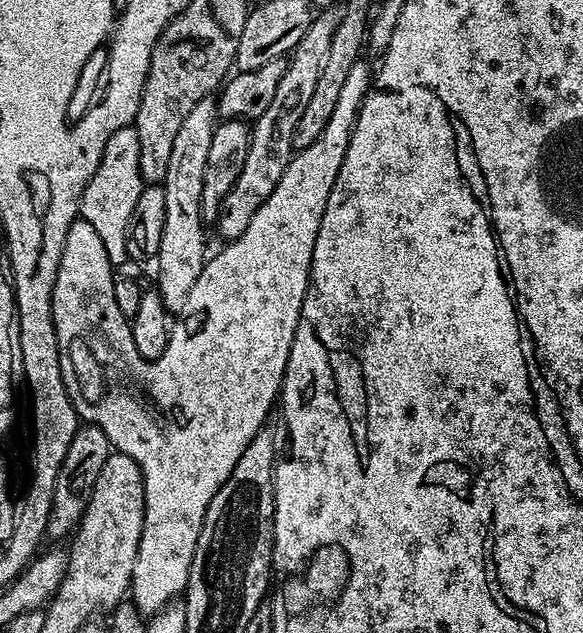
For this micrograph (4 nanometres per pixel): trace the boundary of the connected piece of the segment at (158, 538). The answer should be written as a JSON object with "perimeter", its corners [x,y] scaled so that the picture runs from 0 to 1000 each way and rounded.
{"perimeter":[[[616,93],[600,107],[557,205],[539,226],[513,237],[496,254],[484,283],[477,283],[477,295],[463,302],[463,314],[436,333],[429,359],[422,359],[408,378],[389,382],[379,400],[365,406],[362,401],[352,411],[346,434],[340,434],[340,447],[326,453],[326,466],[316,480],[316,507],[304,513],[300,509],[298,536],[288,537],[285,555],[278,555],[271,567],[244,567],[230,548],[221,502],[202,488],[196,469],[201,442],[192,434],[196,420],[161,359],[142,346],[132,346],[113,371],[89,461],[89,502],[99,529],[106,599],[132,660],[153,671],[175,675],[194,711],[223,719],[244,744],[247,825],[230,889],[223,948],[249,972],[264,970],[300,951],[322,929],[326,889],[333,883],[333,864],[340,864],[340,845],[346,839],[360,788],[367,788],[367,782],[374,782],[374,769],[395,757],[401,731],[408,731],[429,694],[455,676],[458,665],[453,664],[467,638],[475,638],[487,607],[487,581],[504,542],[504,523],[511,517],[528,458],[528,430],[535,420],[545,359],[552,352],[566,302],[580,283],[604,204],[611,199],[611,185],[617,179],[617,164],[642,128],[640,104],[631,104],[626,96]]]}

